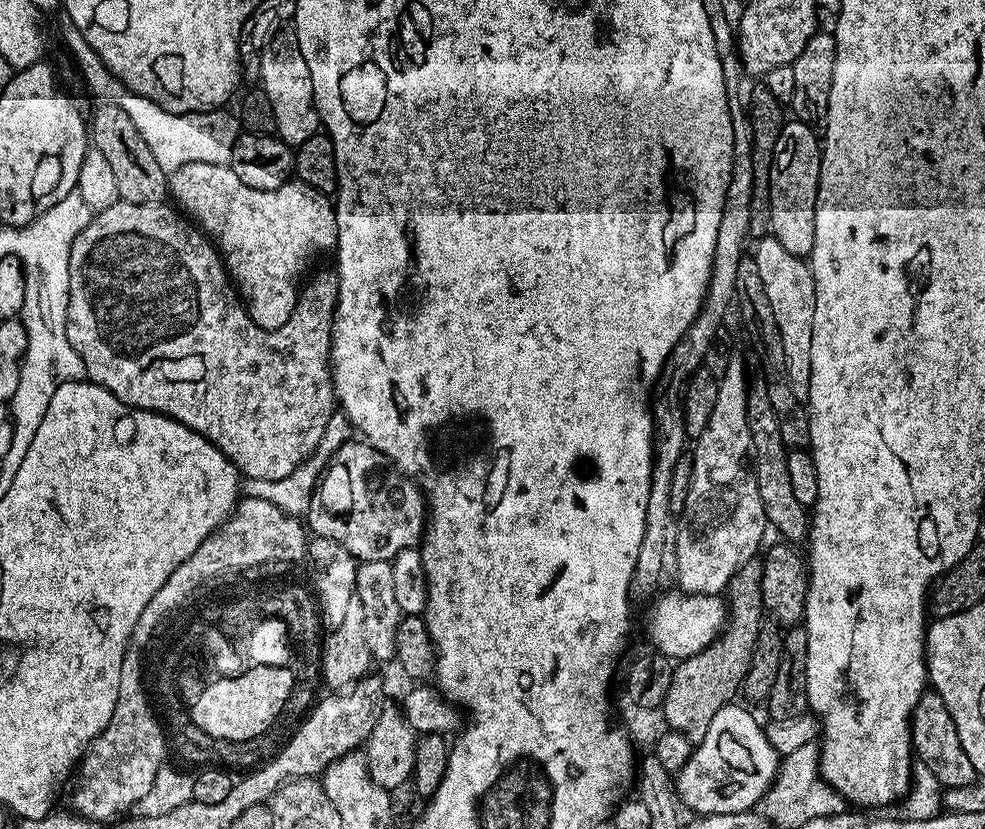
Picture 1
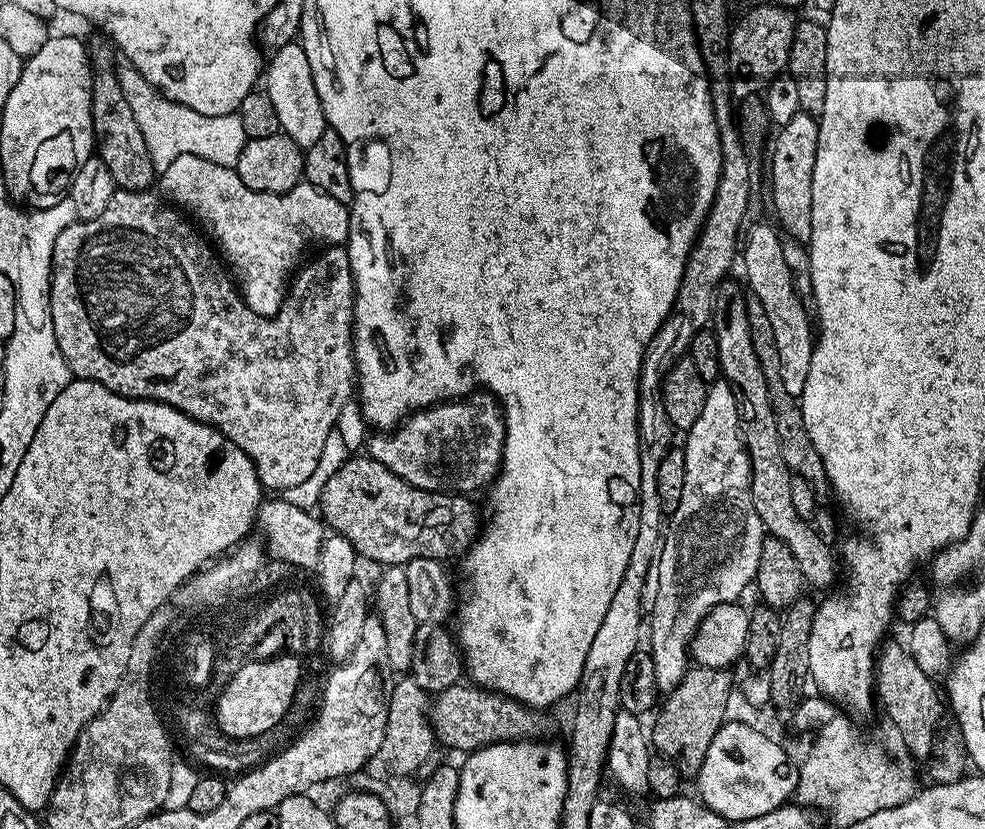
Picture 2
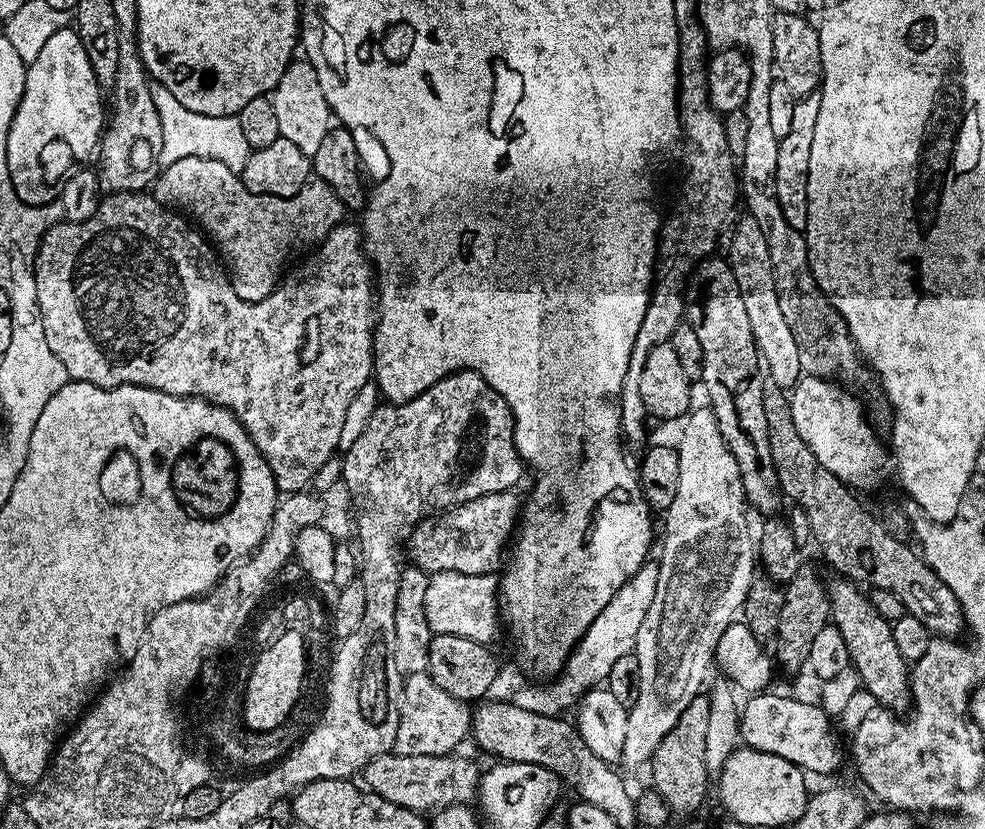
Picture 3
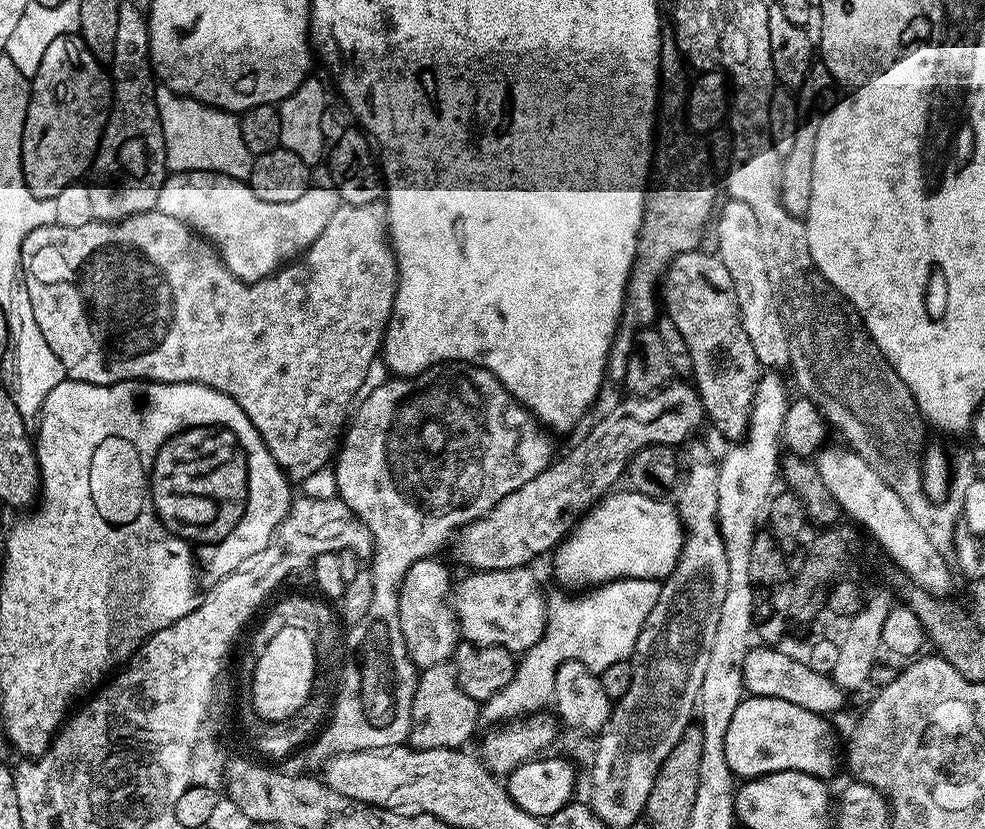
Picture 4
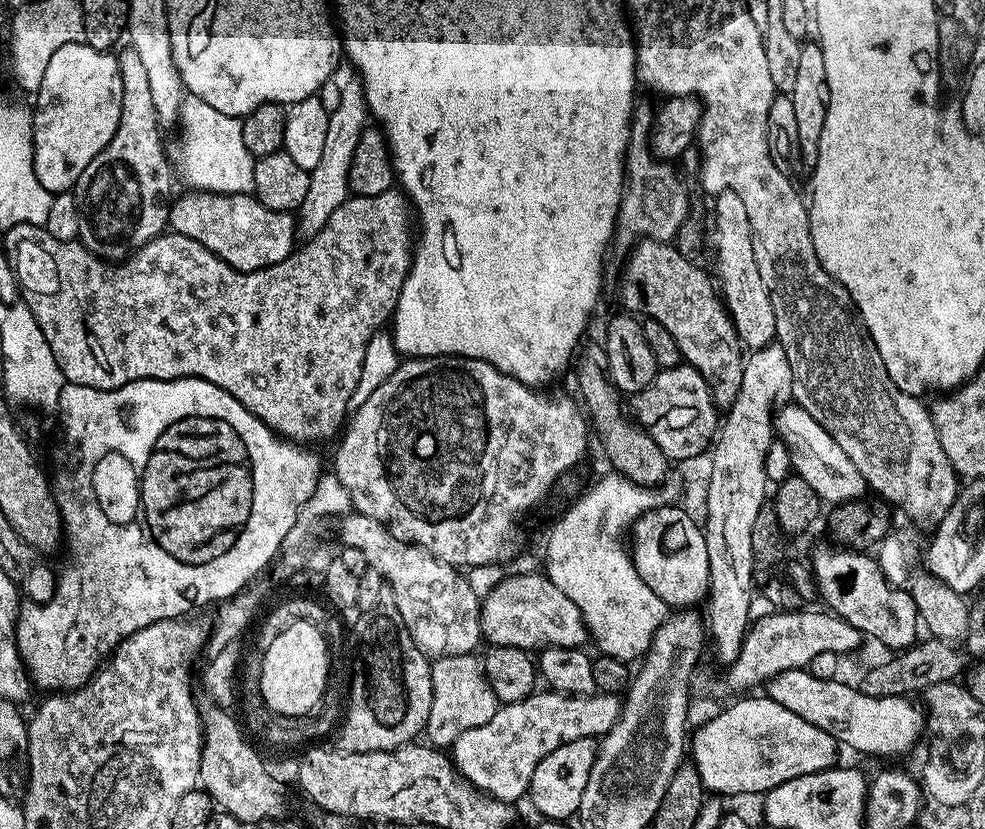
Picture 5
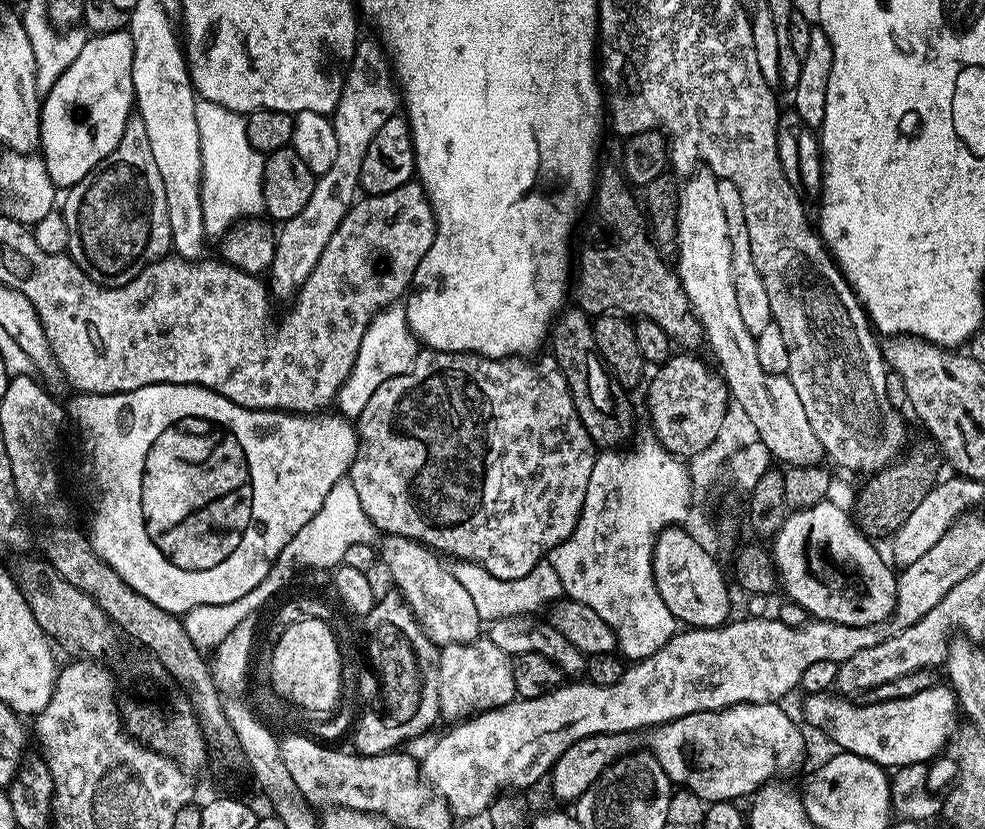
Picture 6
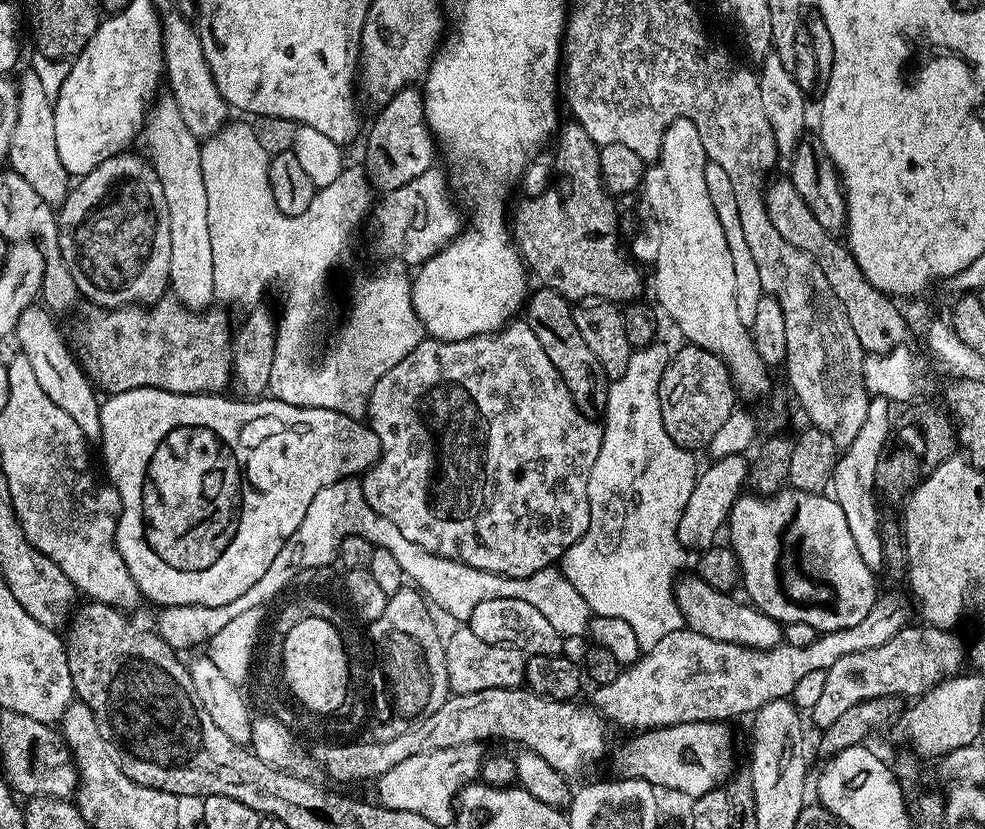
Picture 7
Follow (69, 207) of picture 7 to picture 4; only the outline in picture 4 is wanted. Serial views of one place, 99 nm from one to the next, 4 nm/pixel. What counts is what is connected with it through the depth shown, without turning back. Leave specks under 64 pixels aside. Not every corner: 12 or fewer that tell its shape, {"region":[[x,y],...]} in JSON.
{"region":[[118,10],[90,210],[155,209],[170,169],[145,13]]}

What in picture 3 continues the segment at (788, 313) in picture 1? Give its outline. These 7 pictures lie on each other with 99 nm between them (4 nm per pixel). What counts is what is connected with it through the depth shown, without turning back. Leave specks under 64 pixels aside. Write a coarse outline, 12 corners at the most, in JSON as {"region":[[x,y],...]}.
{"region":[[735,221],[726,259],[766,375],[791,390],[798,342],[778,304],[766,234]]}

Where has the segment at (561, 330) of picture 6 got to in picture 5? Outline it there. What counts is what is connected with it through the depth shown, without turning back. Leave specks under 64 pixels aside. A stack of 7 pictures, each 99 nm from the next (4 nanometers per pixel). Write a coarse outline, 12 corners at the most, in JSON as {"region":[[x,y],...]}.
{"region":[[603,343],[579,349],[576,384],[613,473],[643,488],[668,476],[648,431],[608,412]]}

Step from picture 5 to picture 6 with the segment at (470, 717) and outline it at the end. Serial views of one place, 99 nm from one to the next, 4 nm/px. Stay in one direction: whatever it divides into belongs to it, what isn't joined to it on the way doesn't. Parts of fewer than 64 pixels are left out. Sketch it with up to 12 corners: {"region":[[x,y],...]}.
{"region":[[479,638],[439,649],[448,722],[517,699],[513,657]]}

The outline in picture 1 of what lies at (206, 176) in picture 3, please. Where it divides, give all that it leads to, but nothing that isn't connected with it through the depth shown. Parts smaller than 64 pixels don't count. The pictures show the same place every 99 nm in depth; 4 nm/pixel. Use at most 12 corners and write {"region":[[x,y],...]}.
{"region":[[190,162],[171,199],[207,233],[266,330],[335,249],[333,201]]}

